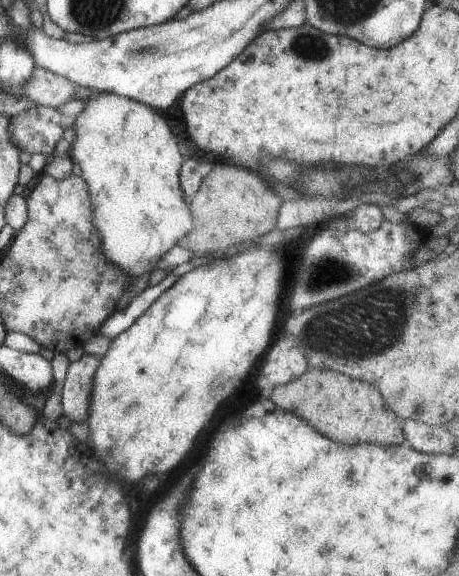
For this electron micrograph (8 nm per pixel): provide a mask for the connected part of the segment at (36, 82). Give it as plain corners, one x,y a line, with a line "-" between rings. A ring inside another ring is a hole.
36,66
22,86
22,94
37,105
56,109
73,99
78,84
55,74
42,66

